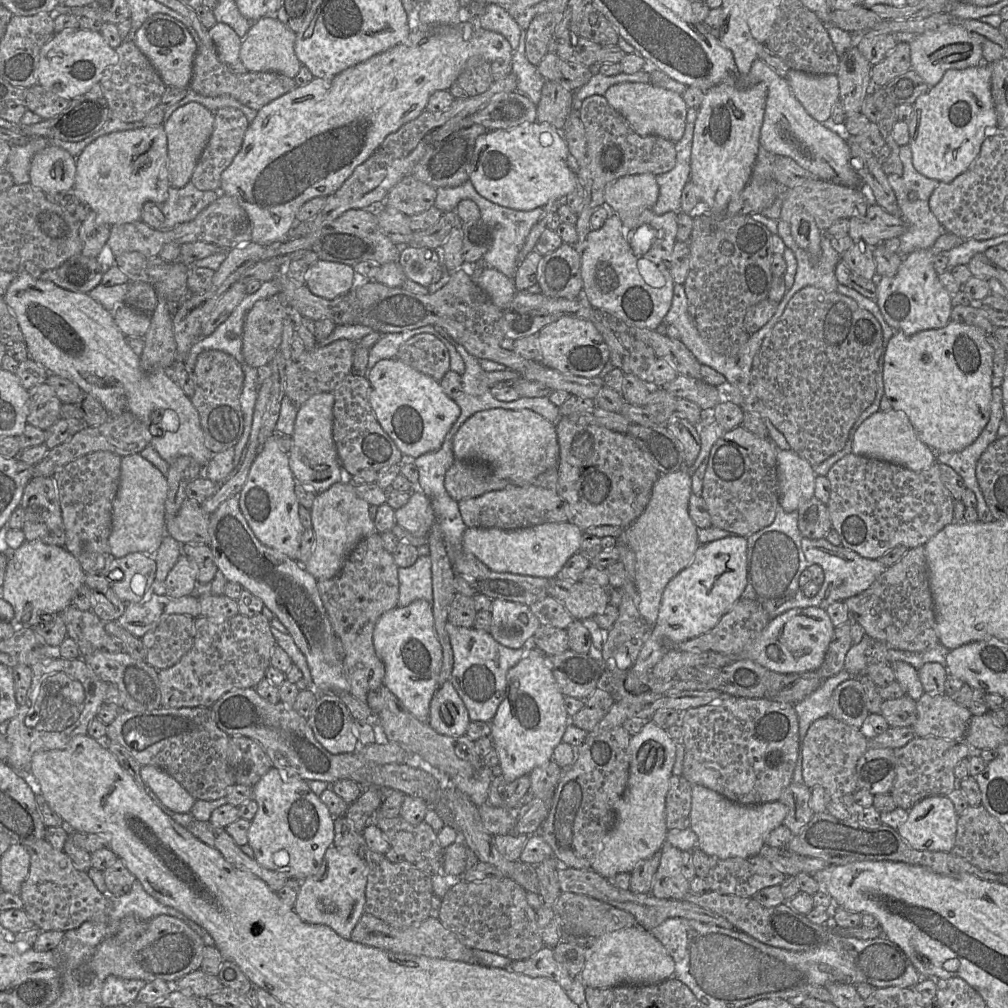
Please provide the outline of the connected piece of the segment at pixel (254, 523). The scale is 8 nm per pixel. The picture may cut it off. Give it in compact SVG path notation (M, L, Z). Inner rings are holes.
M273 435L265 441L257 453L247 480L238 495L240 510L257 539L263 545L297 561L301 537L305 529L299 518L300 504L295 493L295 485L296 479L290 467L289 454L280 448L275 435Z

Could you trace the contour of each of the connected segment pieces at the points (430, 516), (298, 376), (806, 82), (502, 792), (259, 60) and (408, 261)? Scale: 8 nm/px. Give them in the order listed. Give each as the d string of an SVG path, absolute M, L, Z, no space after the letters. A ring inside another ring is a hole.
M418 489L411 493L405 506L395 510L395 519L396 525L403 527L416 537L427 536L429 529L436 521L431 500Z
M373 331L358 342L340 339L327 346L317 345L312 350L305 350L297 360L290 358L286 361L286 395L297 406L297 412L310 397L318 393L333 392L346 376L353 373L353 357L357 345L369 350L381 337L381 333Z
M790 69L786 79L795 98L813 119L823 123L831 117L833 106L839 100L839 81L836 74L816 75Z
M501 775L492 778L488 804L495 808L503 808L515 811L530 788L529 775L523 775L512 782L507 782Z
M263 17L252 24L242 39L239 60L248 72L275 72L293 79L302 67L294 50L295 39L296 33L278 19Z
M402 246L397 262L409 280L428 287L441 264L441 252L424 247Z

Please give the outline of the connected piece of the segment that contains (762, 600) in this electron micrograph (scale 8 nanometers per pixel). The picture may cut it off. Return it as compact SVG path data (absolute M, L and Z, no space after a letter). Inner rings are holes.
M781 506L777 509L777 514L773 523L762 530L748 536L747 539L747 585L742 594L743 598L757 601L767 612L770 620L793 609L817 607L826 610L835 602L840 602L836 598L838 595L838 584L828 584L827 579L820 585L818 595L812 598L805 596L803 589L799 586L801 573L807 569L809 563L802 550L802 534L798 528L797 512L785 512Z

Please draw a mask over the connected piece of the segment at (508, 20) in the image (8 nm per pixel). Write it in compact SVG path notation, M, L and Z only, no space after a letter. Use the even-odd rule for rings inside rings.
M486 4L483 14L473 20L485 30L503 35L509 41L513 51L518 48L522 30L502 6Z

